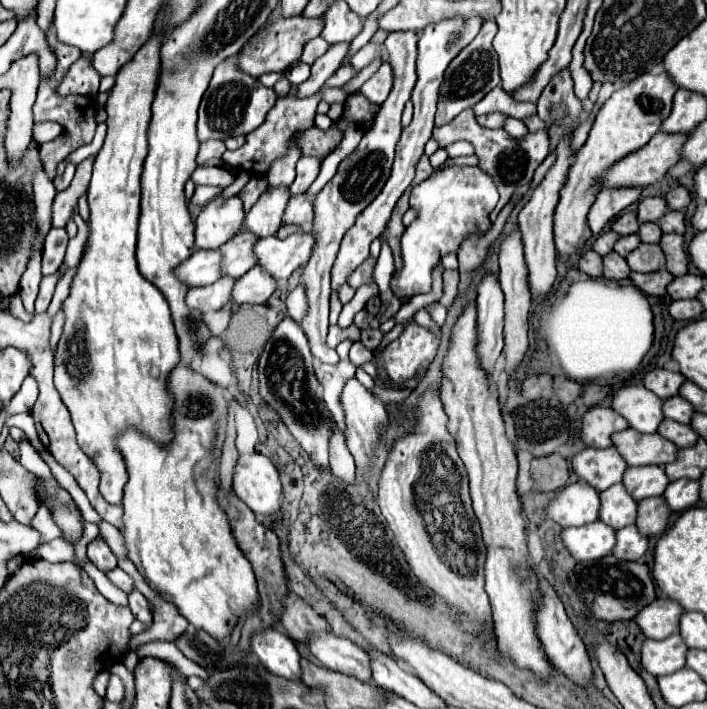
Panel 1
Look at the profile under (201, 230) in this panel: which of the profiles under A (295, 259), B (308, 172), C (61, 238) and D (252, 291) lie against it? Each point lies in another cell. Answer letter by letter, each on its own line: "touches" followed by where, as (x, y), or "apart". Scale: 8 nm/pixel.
A: apart
B: apart
C: apart
D: apart

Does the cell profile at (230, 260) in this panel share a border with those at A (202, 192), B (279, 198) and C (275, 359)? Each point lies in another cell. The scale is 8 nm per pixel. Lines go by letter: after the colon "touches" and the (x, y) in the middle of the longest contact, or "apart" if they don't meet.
A: apart
B: touches (249, 233)
C: apart

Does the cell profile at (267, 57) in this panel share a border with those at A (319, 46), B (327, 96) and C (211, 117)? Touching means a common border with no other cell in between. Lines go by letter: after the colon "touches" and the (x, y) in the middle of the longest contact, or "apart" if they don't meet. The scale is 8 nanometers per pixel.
A: touches (304, 45)
B: apart
C: touches (243, 71)

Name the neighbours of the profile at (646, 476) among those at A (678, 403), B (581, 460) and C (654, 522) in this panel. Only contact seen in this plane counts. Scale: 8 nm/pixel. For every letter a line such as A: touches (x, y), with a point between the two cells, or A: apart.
A: apart
B: touches (624, 474)
C: touches (650, 497)

